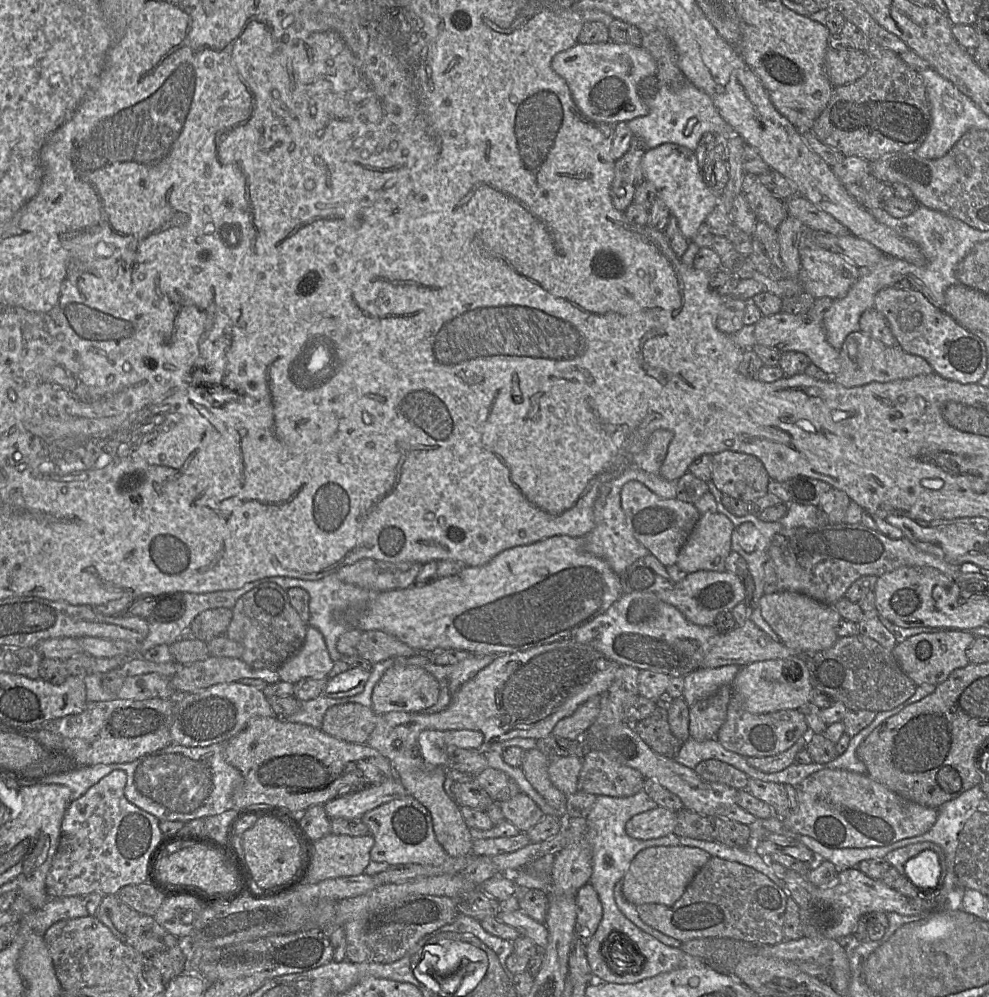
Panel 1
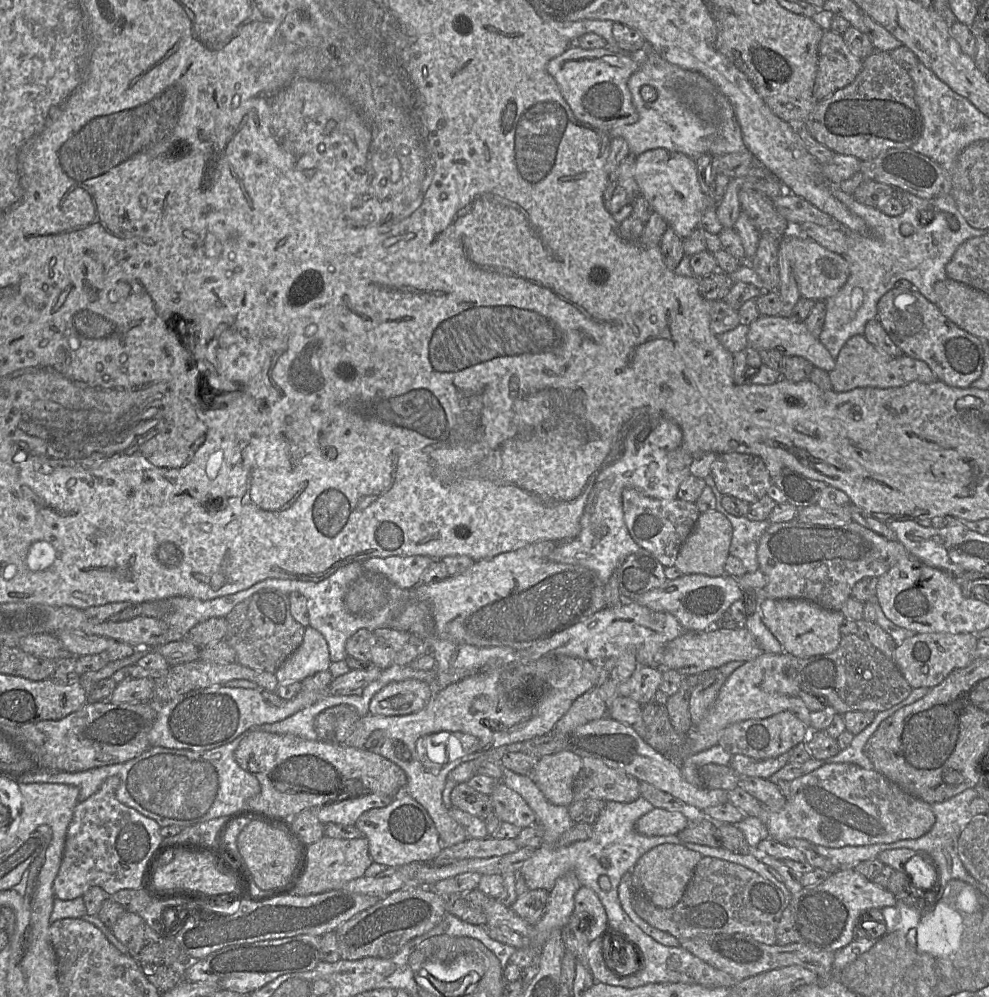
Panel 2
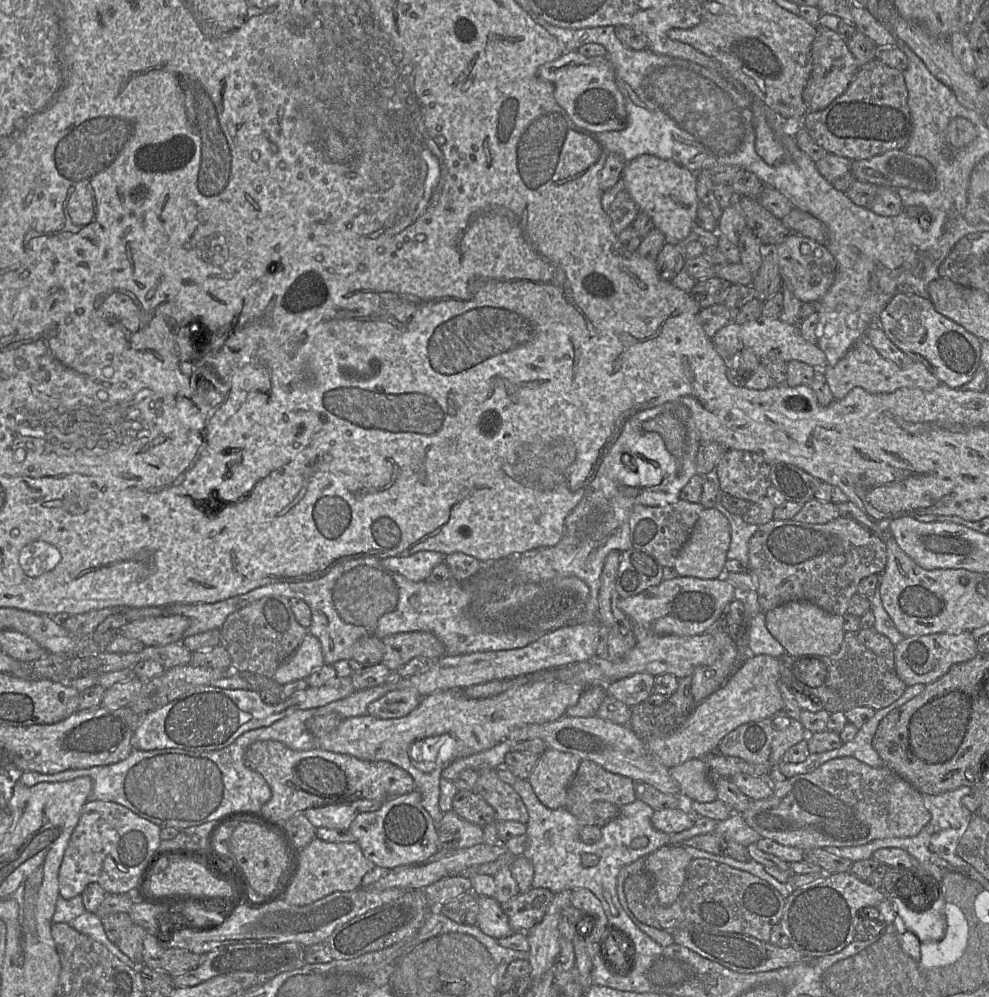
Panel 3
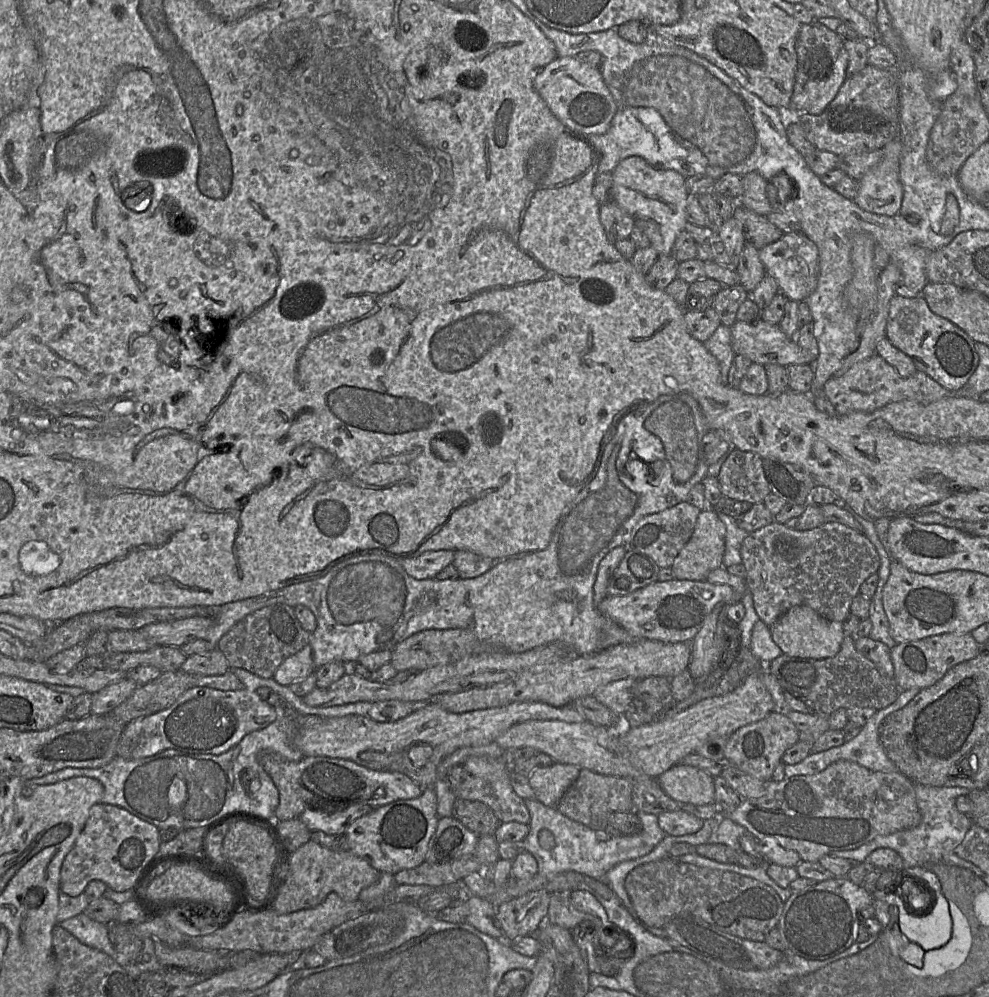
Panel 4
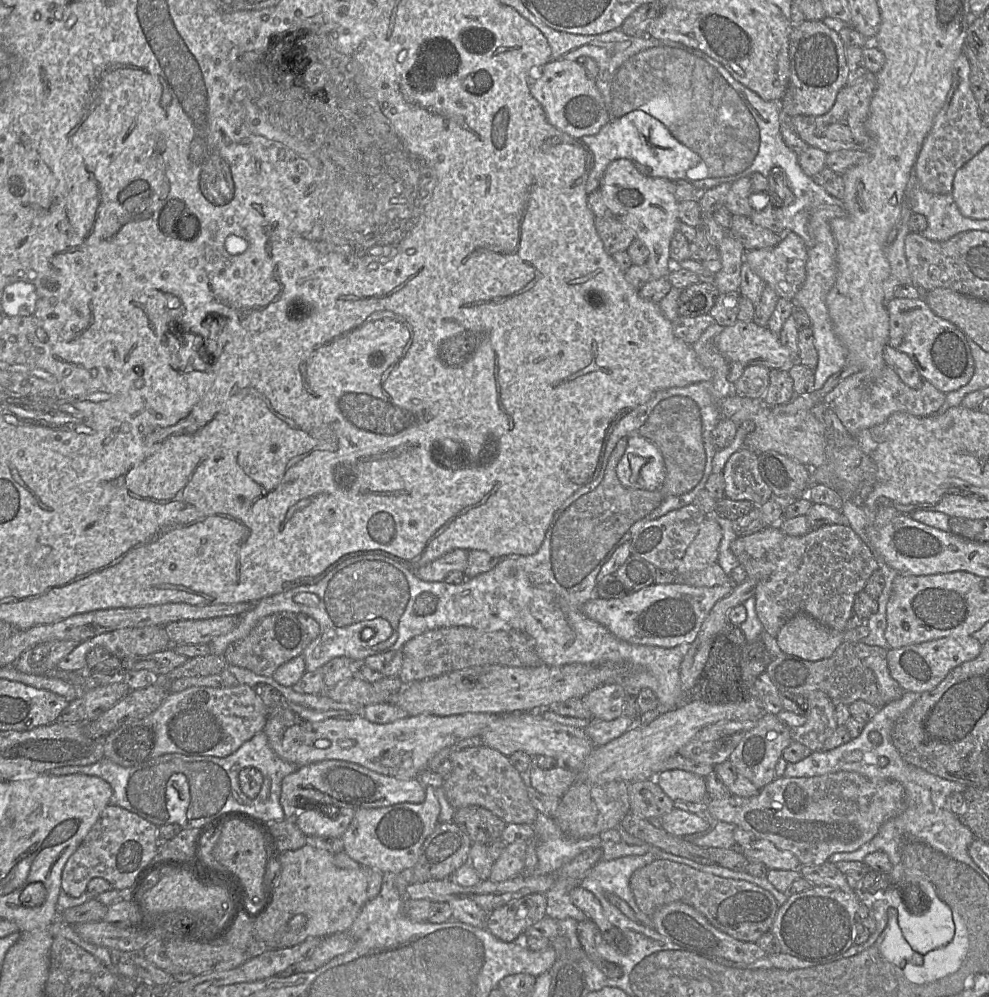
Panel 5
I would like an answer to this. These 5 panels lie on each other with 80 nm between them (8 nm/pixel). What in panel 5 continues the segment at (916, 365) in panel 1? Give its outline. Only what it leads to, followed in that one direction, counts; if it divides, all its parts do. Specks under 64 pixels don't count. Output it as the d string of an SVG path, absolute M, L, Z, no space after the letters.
M886 365L879 374L857 371L830 391L823 399L828 408L832 409L846 430L852 435L881 424L893 413L905 412L916 417L926 417L939 410L945 402L946 394L935 388L930 382L923 380L918 388L907 386L897 373Z

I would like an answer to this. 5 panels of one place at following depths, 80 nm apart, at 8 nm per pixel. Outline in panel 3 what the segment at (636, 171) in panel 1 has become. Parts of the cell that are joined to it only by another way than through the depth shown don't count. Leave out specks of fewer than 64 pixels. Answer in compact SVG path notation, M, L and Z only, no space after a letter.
M622 178L611 189L603 192L601 204L616 235L631 226L639 212L636 203L625 189Z

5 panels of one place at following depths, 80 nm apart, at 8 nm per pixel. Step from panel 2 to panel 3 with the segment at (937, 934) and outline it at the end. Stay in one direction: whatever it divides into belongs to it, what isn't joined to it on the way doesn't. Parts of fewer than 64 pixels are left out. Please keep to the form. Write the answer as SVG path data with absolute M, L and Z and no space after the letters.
M946 903L946 931L939 941L920 942L919 963L926 969L943 967L957 961L964 953L968 941L968 924L961 910Z

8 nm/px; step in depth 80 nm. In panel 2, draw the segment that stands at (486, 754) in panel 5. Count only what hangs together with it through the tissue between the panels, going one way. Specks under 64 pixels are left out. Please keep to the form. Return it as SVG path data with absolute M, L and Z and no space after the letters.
M502 781L498 782L489 797L493 811L502 822L509 822L521 829L536 822L536 816L526 801Z

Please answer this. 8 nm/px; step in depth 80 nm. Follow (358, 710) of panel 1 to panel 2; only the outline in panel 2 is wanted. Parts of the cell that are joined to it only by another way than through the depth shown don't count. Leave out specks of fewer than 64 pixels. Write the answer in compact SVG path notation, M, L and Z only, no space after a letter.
M348 704L329 707L317 715L314 728L318 739L344 743L356 727L360 715Z

